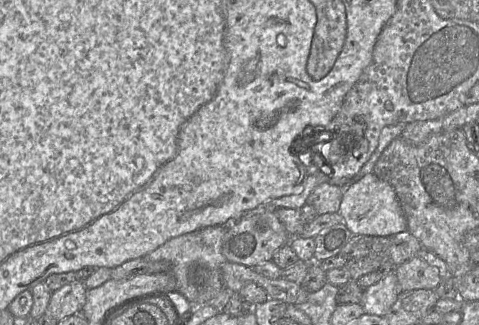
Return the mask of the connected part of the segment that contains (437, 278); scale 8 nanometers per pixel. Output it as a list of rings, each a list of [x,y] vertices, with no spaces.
[[[418,256],[396,266],[394,273],[402,292],[417,289],[435,290],[443,279],[436,267],[429,265]]]

